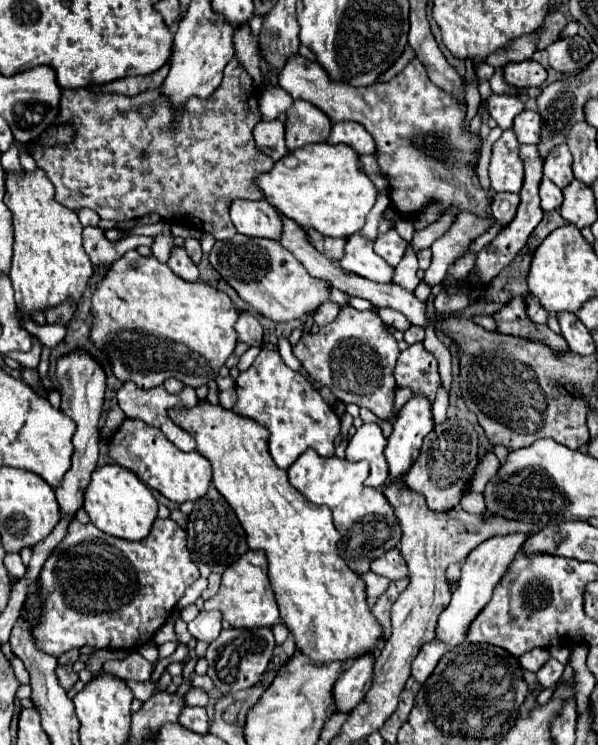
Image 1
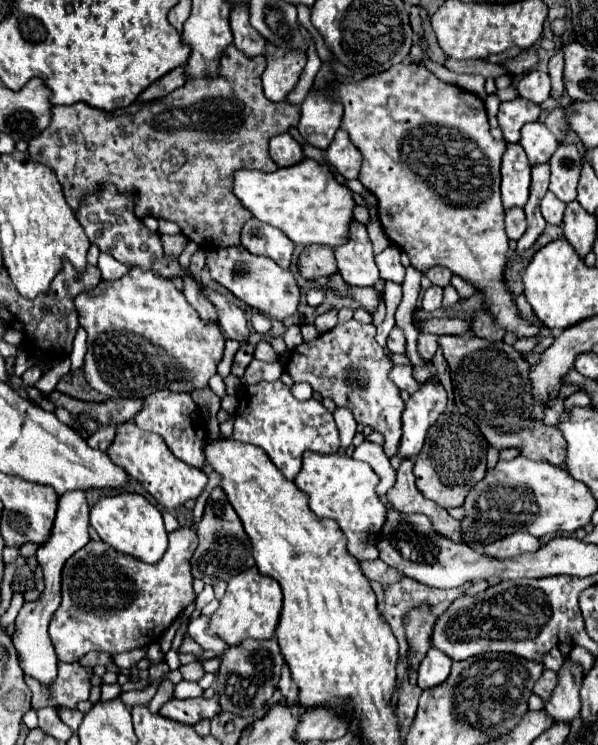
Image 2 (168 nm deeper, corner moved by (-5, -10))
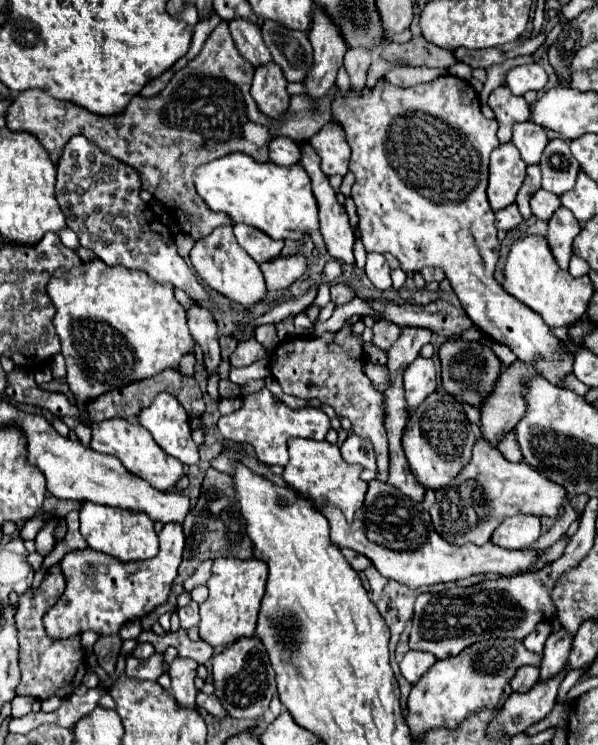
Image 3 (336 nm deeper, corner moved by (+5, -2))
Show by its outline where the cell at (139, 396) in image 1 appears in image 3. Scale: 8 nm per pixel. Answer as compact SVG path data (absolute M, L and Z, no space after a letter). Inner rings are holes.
M160 392L156 400L138 414L138 420L166 454L178 458L186 466L198 462L198 446L192 440L188 412L174 396Z

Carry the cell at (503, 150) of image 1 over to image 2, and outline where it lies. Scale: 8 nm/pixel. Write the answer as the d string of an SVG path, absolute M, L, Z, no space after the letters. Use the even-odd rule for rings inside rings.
M508 144L504 156L502 156L502 204L504 208L522 208L528 200L530 190L530 164L526 158L526 152L520 144Z

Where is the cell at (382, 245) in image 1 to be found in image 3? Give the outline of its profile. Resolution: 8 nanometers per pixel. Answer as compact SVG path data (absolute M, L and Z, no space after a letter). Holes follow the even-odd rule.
M368 252L368 258L366 258L366 276L370 278L370 282L378 288L378 290L388 290L392 286L392 280L390 280L390 266L388 262L384 260L382 254L372 254Z

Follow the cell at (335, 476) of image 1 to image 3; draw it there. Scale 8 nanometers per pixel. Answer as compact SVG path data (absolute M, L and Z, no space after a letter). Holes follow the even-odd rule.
M292 438L288 440L288 452L290 452L290 460L284 466L284 474L282 474L282 478L286 478L286 484L298 492L308 494L312 502L318 506L318 510L324 510L326 506L334 506L344 512L346 520L354 520L354 512L362 508L362 500L368 488L368 484L360 478L362 466L348 464L346 460L342 460L340 448L326 440L318 442L308 438Z

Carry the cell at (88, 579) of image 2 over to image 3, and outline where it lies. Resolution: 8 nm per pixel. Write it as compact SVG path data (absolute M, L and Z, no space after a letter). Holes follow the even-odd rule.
M166 524L160 538L160 552L144 562L126 562L94 552L92 548L72 550L60 560L66 580L64 594L44 614L44 628L52 640L66 640L82 632L96 632L98 636L118 634L126 622L134 622L162 606L178 576L178 566L184 550L184 532L180 524Z

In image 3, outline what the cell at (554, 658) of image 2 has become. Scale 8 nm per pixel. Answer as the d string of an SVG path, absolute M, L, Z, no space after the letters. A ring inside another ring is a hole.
M548 622L538 624L538 628L536 628L532 634L528 634L528 636L524 638L524 646L526 646L530 652L542 654L542 650L544 650L544 642L546 642L546 638L550 636L550 632L552 632L552 628L550 628Z

